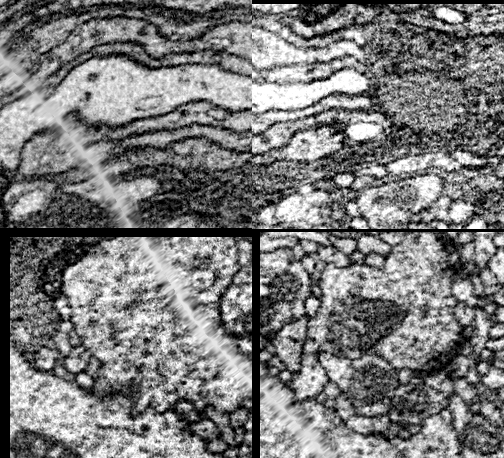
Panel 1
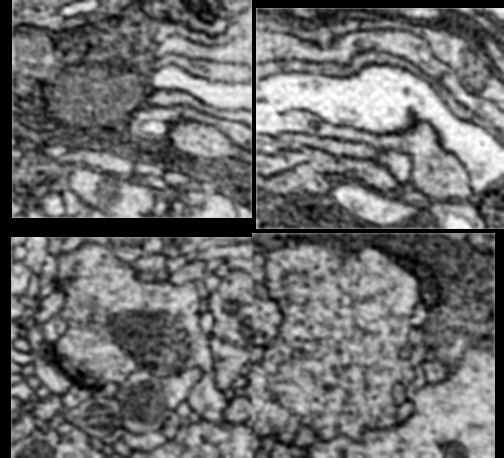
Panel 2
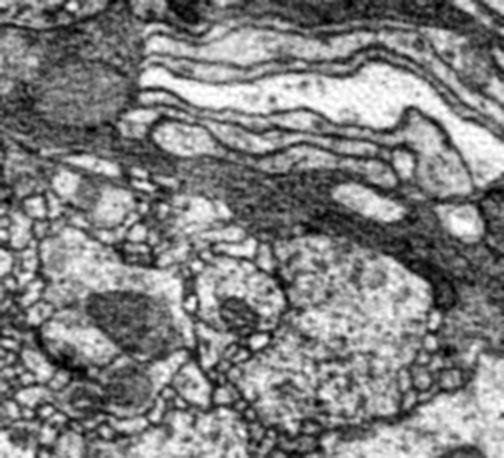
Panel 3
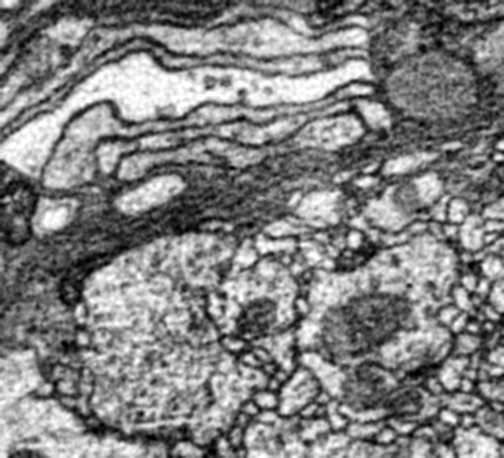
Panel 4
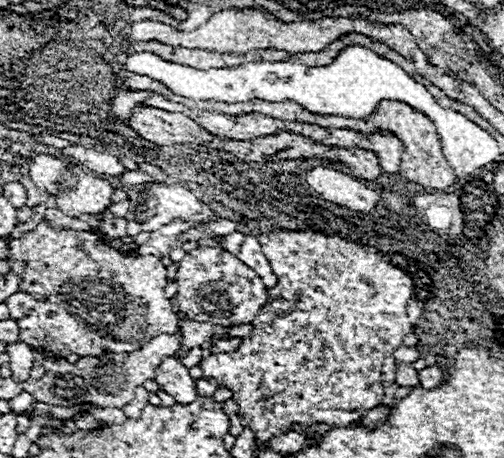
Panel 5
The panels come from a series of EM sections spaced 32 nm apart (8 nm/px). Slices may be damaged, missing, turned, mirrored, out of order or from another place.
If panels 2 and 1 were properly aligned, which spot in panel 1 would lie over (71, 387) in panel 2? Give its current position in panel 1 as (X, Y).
(444, 372)

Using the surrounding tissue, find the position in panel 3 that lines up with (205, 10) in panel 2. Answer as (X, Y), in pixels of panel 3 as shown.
(188, 12)

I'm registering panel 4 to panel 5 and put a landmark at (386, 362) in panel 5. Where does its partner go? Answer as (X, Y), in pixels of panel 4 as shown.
(85, 373)

